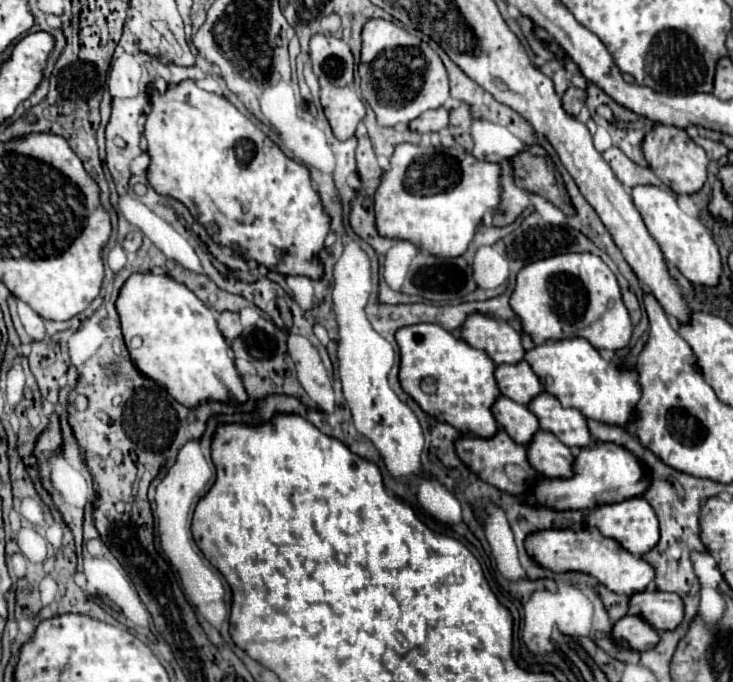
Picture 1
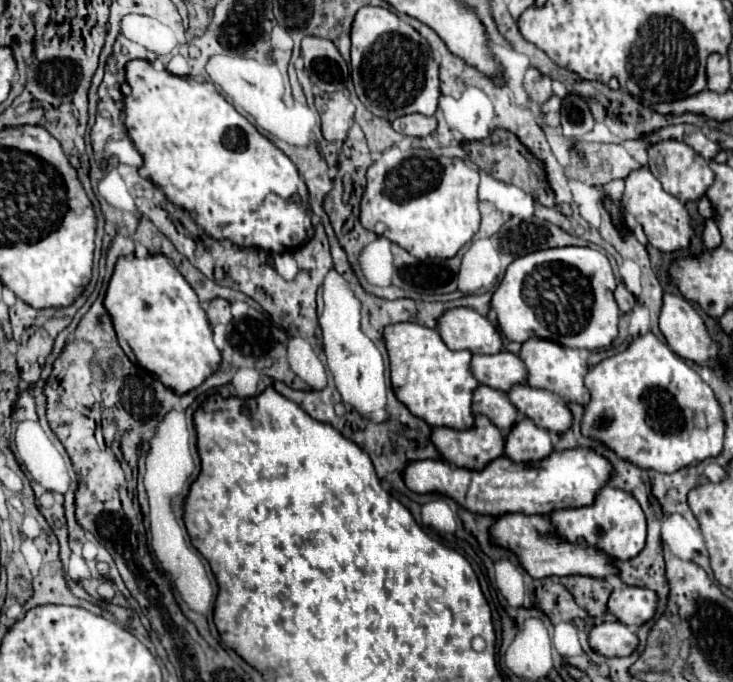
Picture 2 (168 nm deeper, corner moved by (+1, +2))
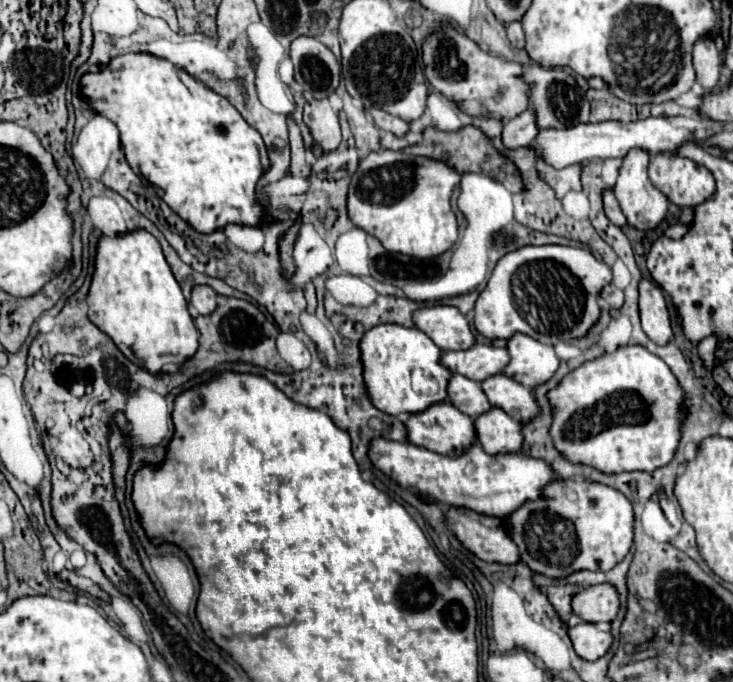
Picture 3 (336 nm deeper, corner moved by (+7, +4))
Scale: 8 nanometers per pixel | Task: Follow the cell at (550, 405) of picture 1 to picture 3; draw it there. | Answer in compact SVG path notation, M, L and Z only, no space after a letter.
M496 374L484 380L482 390L486 392L492 406L502 408L506 414L510 414L514 420L522 424L526 424L528 420L540 414L540 408L536 404L536 398L532 396L532 390L524 388L522 384L516 384L516 380L504 374Z

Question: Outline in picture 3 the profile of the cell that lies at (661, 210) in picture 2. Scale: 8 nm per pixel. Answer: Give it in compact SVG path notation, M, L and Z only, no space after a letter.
M640 150L628 152L628 156L624 156L618 182L612 190L622 206L624 216L628 218L628 224L634 226L636 230L654 230L656 226L660 226L660 222L668 214L668 204L670 204L670 200L648 178L648 158L650 158L648 152L640 152Z

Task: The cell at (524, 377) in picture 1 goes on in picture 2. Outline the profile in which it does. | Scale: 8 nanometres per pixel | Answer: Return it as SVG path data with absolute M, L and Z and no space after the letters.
M508 350L490 356L472 356L470 372L480 384L502 392L508 392L514 384L526 382L524 362Z

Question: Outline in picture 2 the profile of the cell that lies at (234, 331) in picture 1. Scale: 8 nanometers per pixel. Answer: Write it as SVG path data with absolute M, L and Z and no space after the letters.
M214 298L206 310L210 324L228 324L232 320L230 314L230 302L226 302L224 298Z

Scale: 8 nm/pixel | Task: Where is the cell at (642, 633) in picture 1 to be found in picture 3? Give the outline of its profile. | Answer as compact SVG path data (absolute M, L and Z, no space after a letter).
M578 624L568 630L570 640L574 644L574 650L584 660L598 660L604 656L612 646L612 634L608 628L598 624Z

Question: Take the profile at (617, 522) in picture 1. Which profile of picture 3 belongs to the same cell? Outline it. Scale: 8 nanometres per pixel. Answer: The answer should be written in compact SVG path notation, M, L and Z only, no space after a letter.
M556 480L544 488L546 500L528 502L506 518L508 532L532 572L564 578L578 570L610 570L630 552L634 508L618 490L598 482Z

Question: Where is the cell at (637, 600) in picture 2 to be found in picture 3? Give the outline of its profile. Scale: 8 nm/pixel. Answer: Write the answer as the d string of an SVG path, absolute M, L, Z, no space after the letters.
M610 584L588 586L578 590L578 594L572 600L572 608L574 614L582 616L586 622L610 624L620 612L620 594L616 586Z

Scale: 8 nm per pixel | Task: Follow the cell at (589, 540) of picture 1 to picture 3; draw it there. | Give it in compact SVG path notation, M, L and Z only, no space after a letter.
M450 508L448 528L484 562L500 562L510 566L520 562L520 548L510 538L502 518L484 516L468 508Z

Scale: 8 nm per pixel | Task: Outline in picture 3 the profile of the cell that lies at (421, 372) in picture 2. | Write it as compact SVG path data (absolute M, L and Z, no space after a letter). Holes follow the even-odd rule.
M378 324L370 328L362 342L362 360L364 360L364 382L368 388L368 396L376 408L388 412L392 416L398 414L418 414L428 406L440 404L448 396L448 382L452 372L442 364L442 350L416 328L400 328L400 324ZM412 370L424 370L426 378L432 378L438 388L434 392L414 392L412 388Z

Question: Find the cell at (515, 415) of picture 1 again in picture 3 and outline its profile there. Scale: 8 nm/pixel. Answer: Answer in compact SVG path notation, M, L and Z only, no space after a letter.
M454 374L450 378L448 400L472 418L478 418L480 414L492 410L492 404L488 402L488 396L484 396L484 390L480 388L480 384L460 374Z

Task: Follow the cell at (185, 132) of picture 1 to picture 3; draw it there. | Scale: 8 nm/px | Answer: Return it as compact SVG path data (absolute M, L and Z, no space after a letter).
M120 54L112 58L102 72L82 76L82 92L98 114L118 126L130 168L136 168L140 176L154 186L156 194L192 228L202 234L212 234L224 230L228 224L266 224L268 216L256 198L256 182L270 168L268 152L260 132L254 130L226 98L212 92L200 80L180 72L168 60L150 54Z

